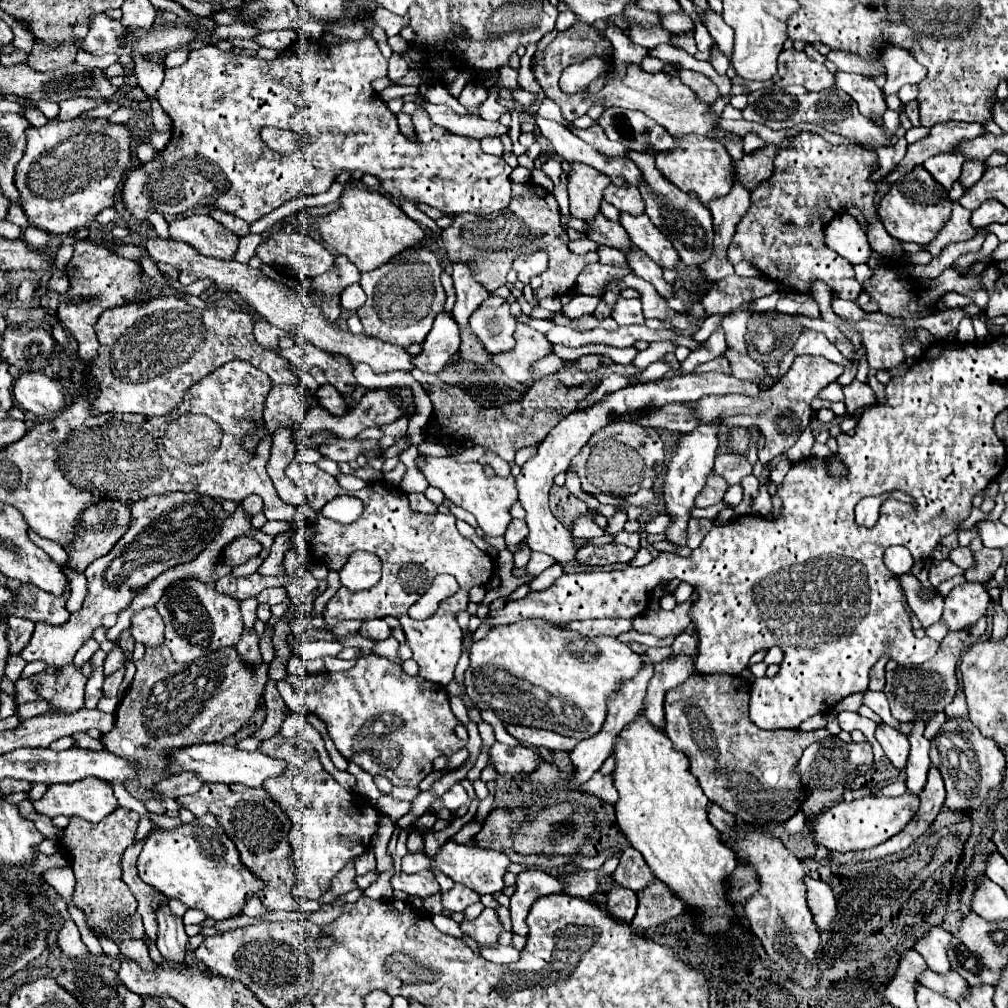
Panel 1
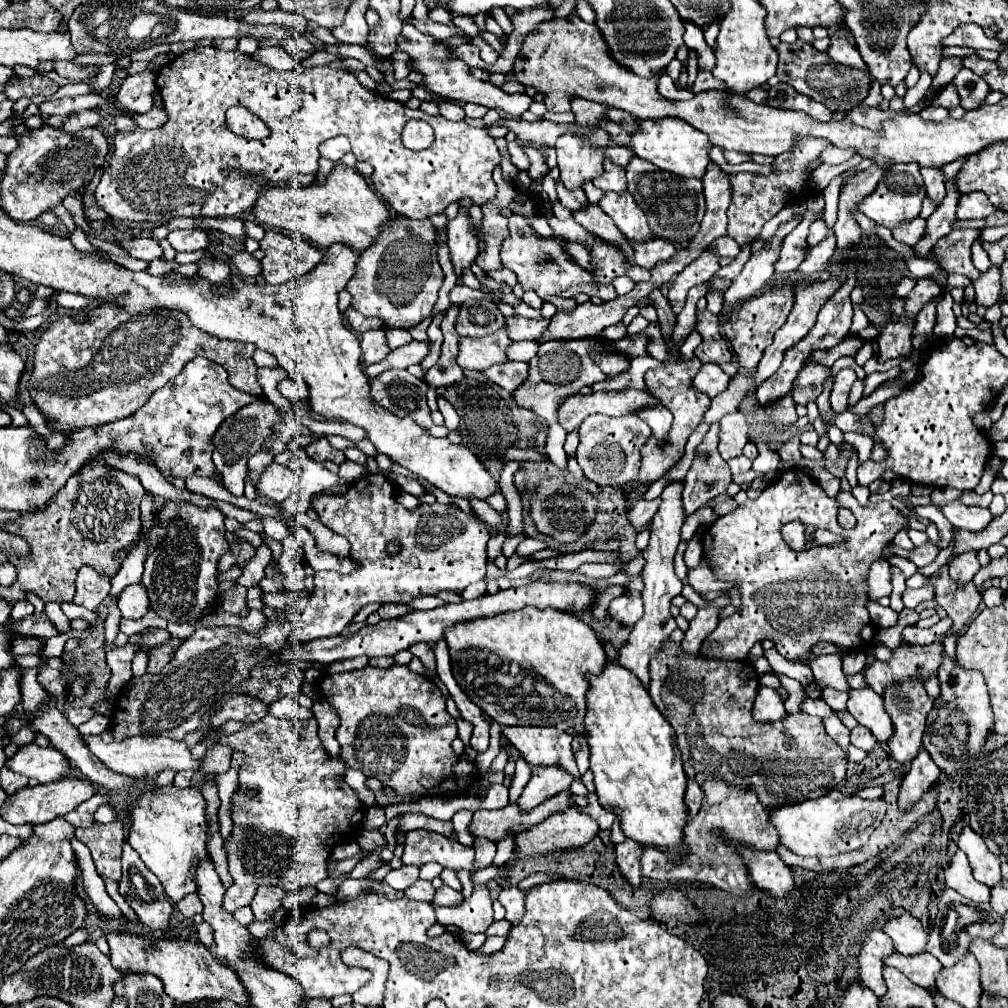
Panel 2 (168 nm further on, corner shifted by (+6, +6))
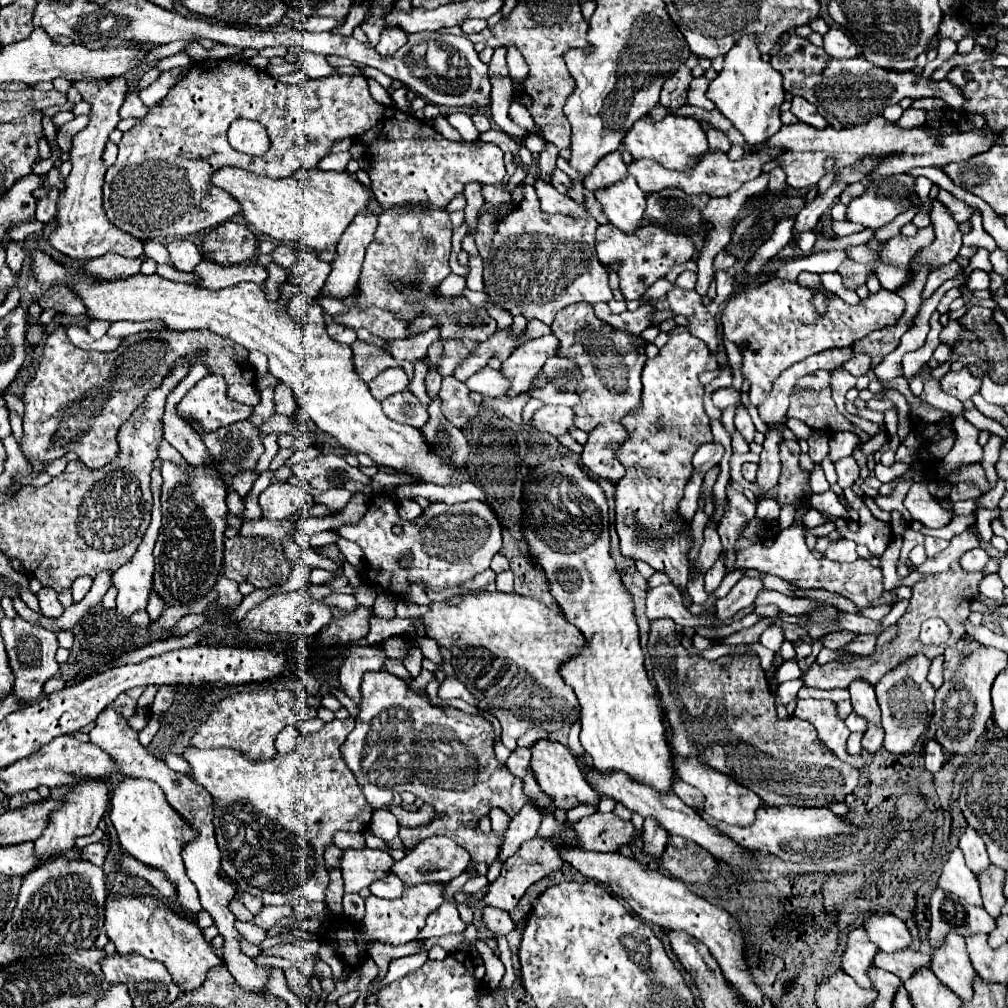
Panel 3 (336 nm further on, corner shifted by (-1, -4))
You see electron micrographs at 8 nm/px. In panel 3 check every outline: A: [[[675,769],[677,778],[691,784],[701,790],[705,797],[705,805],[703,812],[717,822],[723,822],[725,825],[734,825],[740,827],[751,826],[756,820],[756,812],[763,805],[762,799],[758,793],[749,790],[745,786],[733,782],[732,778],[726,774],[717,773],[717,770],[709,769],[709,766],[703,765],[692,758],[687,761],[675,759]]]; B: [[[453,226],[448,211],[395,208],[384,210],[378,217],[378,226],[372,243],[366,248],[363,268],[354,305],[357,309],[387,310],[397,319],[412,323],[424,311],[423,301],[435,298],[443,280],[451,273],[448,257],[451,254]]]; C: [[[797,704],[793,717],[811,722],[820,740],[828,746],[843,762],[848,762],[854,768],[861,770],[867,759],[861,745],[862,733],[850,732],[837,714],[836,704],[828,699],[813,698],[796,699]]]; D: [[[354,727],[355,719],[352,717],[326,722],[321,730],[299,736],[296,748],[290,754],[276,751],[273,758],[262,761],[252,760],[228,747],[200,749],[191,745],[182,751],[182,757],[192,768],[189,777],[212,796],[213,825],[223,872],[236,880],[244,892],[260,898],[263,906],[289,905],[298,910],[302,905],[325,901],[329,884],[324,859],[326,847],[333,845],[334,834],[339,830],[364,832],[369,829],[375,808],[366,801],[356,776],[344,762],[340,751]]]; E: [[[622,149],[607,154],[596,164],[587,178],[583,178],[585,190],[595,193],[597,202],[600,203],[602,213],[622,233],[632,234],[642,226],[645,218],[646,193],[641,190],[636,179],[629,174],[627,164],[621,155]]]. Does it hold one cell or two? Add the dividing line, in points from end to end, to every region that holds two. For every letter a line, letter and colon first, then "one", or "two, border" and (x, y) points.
A: one
B: one
C: two, border (850, 732), (845, 742), (845, 750), (854, 757), (861, 753), (863, 754)
D: one
E: two, border (631, 175), (607, 188), (594, 192)

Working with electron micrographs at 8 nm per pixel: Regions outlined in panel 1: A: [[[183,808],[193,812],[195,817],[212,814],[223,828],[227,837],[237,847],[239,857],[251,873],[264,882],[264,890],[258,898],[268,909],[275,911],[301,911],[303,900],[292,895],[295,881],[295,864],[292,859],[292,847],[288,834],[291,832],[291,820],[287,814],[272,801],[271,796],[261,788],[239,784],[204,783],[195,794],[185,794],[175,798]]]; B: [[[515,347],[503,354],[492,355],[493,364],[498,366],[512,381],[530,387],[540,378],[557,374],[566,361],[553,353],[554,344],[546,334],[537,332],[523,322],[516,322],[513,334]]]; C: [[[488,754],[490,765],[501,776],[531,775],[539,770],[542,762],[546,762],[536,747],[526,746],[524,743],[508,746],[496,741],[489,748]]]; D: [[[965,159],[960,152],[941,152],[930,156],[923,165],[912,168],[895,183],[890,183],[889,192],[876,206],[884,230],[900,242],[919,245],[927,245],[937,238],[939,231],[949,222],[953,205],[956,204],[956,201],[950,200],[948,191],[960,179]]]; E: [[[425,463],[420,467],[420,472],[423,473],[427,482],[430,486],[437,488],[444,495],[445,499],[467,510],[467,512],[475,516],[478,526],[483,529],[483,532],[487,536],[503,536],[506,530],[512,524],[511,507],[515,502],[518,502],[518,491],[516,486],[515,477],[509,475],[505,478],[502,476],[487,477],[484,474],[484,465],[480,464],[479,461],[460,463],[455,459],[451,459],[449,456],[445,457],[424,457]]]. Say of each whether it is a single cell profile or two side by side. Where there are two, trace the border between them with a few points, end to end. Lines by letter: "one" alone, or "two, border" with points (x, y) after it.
A: one
B: two, border (553, 354), (542, 357), (532, 366), (531, 376), (525, 384)
C: one
D: two, border (923, 165), (934, 178), (947, 191)
E: one

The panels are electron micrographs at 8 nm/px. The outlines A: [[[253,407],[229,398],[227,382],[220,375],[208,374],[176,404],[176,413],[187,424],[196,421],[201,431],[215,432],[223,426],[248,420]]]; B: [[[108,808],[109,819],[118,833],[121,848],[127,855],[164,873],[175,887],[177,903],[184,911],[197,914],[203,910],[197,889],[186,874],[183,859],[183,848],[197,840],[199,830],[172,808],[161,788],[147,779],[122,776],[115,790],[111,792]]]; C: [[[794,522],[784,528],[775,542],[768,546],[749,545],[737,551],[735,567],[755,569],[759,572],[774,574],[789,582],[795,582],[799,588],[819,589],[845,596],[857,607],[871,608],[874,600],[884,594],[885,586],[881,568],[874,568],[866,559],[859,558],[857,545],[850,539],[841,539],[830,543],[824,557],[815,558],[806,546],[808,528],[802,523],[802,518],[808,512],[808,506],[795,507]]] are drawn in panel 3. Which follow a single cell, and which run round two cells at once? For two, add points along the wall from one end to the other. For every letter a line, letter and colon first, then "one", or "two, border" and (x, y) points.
A: one
B: one
C: two, border (824, 557), (840, 562), (850, 562), (858, 558)

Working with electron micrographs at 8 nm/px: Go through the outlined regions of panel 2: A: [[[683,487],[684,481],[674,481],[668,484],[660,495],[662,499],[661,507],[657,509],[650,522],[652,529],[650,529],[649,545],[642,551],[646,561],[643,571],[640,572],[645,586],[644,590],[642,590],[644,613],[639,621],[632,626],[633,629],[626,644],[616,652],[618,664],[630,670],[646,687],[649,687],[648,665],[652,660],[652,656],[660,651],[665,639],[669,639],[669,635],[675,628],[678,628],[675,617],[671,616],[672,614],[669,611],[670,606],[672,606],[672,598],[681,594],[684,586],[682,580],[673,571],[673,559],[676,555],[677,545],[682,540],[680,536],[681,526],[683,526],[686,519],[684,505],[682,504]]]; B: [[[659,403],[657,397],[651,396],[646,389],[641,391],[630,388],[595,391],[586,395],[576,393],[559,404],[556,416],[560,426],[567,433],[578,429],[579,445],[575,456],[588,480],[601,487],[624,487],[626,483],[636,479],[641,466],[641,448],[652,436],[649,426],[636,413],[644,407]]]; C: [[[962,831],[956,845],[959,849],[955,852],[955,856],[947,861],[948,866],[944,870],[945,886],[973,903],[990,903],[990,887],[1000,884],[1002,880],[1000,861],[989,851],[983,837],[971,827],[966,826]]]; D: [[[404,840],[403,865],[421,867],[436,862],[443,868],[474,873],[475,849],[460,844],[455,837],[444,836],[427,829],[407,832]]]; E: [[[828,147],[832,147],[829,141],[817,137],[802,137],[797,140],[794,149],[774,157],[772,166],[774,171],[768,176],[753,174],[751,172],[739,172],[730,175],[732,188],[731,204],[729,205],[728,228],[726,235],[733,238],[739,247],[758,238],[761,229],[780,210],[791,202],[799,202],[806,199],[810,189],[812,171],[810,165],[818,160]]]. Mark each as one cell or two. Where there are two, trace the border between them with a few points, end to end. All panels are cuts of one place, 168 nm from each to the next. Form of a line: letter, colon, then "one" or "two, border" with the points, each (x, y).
A: one
B: two, border (635, 414), (609, 416), (602, 413), (592, 413), (580, 423), (578, 429)
C: two, border (959, 849), (966, 855), (972, 875), (989, 887)
D: one
E: one

